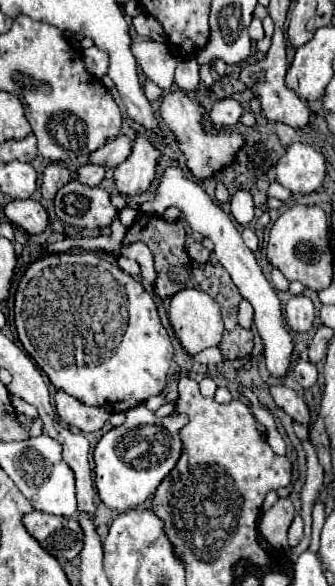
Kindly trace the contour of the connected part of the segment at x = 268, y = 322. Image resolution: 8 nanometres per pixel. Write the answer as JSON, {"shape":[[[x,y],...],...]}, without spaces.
{"shape":[[[167,168],[165,170],[155,198],[151,202],[143,202],[141,210],[147,212],[147,214],[153,214],[153,216],[161,216],[165,212],[165,208],[169,208],[169,206],[177,206],[183,212],[185,222],[193,228],[193,232],[199,232],[199,234],[213,240],[213,244],[215,244],[213,252],[215,252],[217,260],[229,272],[233,284],[241,292],[241,296],[255,310],[253,322],[255,322],[257,334],[263,340],[263,356],[265,356],[265,364],[267,364],[269,374],[273,378],[285,378],[289,368],[291,368],[291,362],[293,362],[295,342],[293,342],[291,330],[287,328],[287,324],[283,320],[283,306],[281,306],[281,300],[277,296],[277,290],[273,288],[273,284],[261,272],[261,266],[257,264],[253,252],[245,246],[245,242],[243,242],[239,230],[235,228],[233,220],[217,204],[211,202],[211,198],[207,196],[207,192],[199,184],[195,184],[191,180],[185,180],[179,168]]]}

